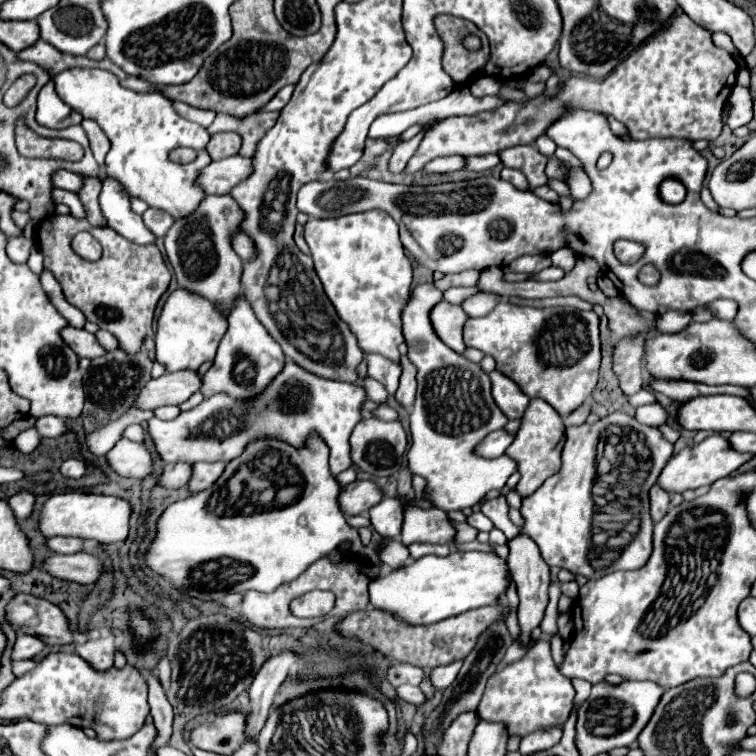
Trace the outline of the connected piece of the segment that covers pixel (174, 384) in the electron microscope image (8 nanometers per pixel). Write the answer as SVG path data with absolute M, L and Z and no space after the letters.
M178 370L166 372L164 376L150 380L138 396L136 406L144 410L154 410L160 406L180 406L192 394L200 392L202 376L196 370Z

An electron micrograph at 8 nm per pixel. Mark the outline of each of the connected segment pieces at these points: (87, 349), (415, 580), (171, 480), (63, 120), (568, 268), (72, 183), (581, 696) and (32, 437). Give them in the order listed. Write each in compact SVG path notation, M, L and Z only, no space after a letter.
M68 326L68 328L64 328L62 336L70 344L70 348L76 350L76 354L80 358L90 358L92 360L92 358L100 358L100 356L104 356L108 352L106 348L100 346L96 336L86 332L86 330L76 330L76 328Z
M450 552L448 556L424 556L412 564L370 580L370 602L374 608L392 612L408 624L432 624L466 610L494 604L510 586L506 558L494 552Z
M176 462L176 464L168 464L164 468L164 474L160 478L160 484L166 488L180 488L186 486L188 480L192 476L192 464L186 462Z
M52 82L46 84L38 94L38 110L36 110L36 122L46 128L66 128L72 124L80 124L82 116L76 114L68 104L64 104L56 90L52 88Z
M560 248L556 254L552 254L552 264L560 266L568 274L568 272L572 272L572 268L576 264L576 254L568 248Z
M56 172L56 188L64 188L70 192L80 192L82 188L82 178L72 174L72 172Z
M572 678L572 684L574 684L574 690L576 690L576 700L574 700L574 704L582 704L582 702L590 696L592 684L588 684L586 680L580 680L580 678Z
M28 428L28 430L24 430L24 432L20 432L20 434L16 436L14 446L16 446L22 454L32 454L32 452L40 446L40 442L42 442L40 432L38 432L36 428Z

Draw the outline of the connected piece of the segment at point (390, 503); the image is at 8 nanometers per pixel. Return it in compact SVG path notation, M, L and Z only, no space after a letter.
M384 498L380 504L370 508L370 522L382 538L398 538L404 522L404 506L398 498Z

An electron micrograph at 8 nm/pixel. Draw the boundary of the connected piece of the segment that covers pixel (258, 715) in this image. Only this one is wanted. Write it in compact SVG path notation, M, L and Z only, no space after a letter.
M284 650L272 658L268 658L260 672L256 674L254 678L254 684L250 686L250 716L248 716L248 732L252 732L252 736L258 736L266 718L268 718L268 712L270 712L270 706L272 706L272 698L278 690L278 686L284 682L284 678L288 676L290 668L294 666L298 654L294 650Z

